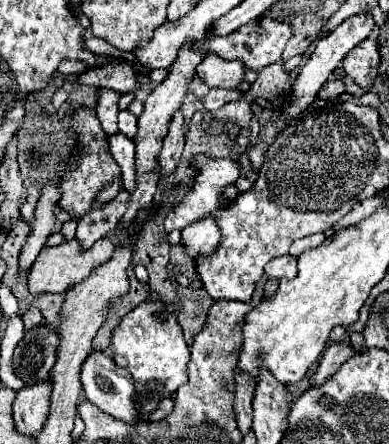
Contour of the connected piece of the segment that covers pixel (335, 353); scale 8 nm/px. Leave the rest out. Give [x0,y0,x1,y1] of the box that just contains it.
[310,343,354,385]

